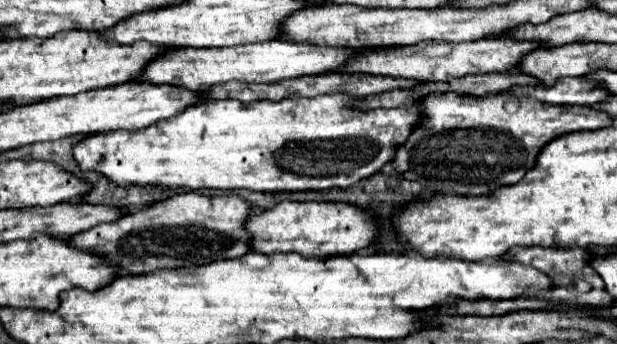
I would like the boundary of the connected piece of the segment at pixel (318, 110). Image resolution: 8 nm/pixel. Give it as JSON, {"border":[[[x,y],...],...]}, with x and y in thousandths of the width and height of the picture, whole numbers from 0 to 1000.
{"border":[[[528,273],[512,285],[476,291],[421,291],[392,302],[389,291],[347,291],[321,308],[308,308],[295,331],[227,372],[217,384],[185,378],[152,390],[120,424],[120,459],[133,494],[156,494],[185,523],[188,535],[263,535],[298,541],[308,552],[353,547],[382,552],[402,547],[415,558],[493,558],[493,552],[532,552],[564,547],[580,523],[590,523],[635,471],[645,419],[658,413],[665,372],[684,349],[684,326],[674,308],[661,314],[606,314],[587,320],[574,308],[574,285],[561,273]]]}

